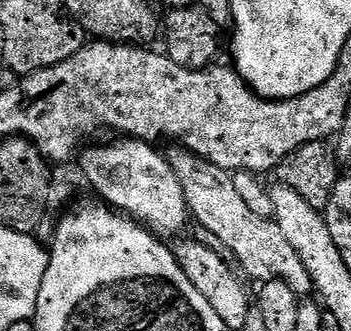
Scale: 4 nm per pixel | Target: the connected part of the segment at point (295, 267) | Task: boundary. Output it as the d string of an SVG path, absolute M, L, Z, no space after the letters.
M171 150L175 151L166 152L167 161L177 181L181 181L181 193L185 193L190 218L194 222L196 219L204 227L202 230L206 234L217 237L217 241L225 245L227 255L237 264L238 270L248 280L280 279L285 281L285 285L289 285L289 289L293 289L296 295L306 296L306 291L312 290L311 274L305 269L305 265L301 265L297 249L289 245L289 240L285 238L285 233L281 233L274 218L257 217L245 205L244 198L237 193L232 172L197 157L192 151Z

